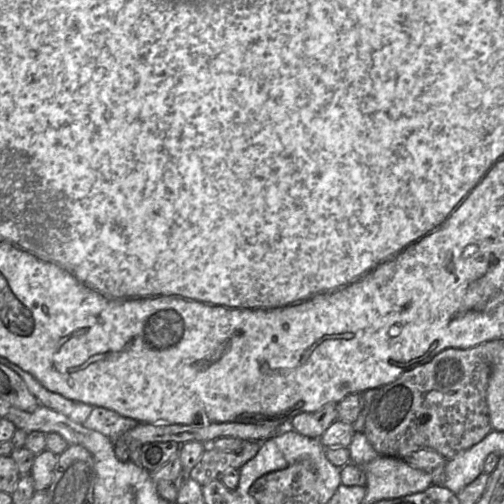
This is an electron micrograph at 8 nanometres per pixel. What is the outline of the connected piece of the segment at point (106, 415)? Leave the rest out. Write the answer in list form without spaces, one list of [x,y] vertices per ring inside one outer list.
[[[93,407],[82,426],[115,440],[134,428],[138,423],[135,419],[122,416],[112,410],[103,407]]]

